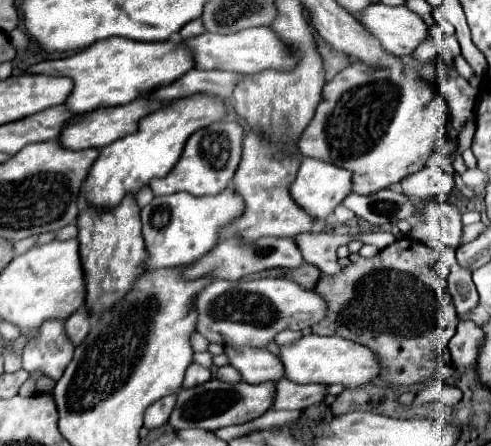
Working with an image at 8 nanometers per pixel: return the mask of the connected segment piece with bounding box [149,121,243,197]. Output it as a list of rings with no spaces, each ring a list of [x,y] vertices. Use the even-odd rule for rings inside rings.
[[[219,121],[193,133],[173,171],[167,177],[153,179],[149,183],[151,191],[155,195],[171,195],[177,191],[185,191],[197,197],[217,195],[219,191],[227,189],[233,179],[233,173],[241,161],[241,143],[243,143],[243,127],[239,123]]]

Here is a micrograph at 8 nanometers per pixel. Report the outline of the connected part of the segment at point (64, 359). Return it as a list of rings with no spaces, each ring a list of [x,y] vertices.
[[[47,321],[39,327],[37,335],[23,349],[23,369],[25,371],[43,371],[51,379],[59,379],[63,375],[67,363],[71,361],[75,345],[67,339],[65,323]]]

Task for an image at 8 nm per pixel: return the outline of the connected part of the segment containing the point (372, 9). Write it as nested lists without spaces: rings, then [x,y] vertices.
[[[373,3],[359,21],[381,41],[383,49],[399,57],[411,55],[431,35],[431,27],[405,5],[389,7]]]

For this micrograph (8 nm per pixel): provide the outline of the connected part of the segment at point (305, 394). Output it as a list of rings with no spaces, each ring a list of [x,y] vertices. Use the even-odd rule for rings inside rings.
[[[281,379],[275,385],[275,397],[271,409],[307,409],[321,403],[325,385],[299,385],[289,379]]]

